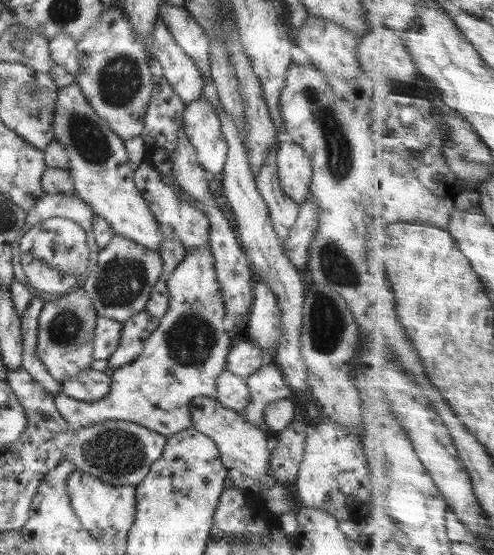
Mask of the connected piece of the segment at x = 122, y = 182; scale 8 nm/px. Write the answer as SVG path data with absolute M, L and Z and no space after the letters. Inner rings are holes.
M77 82L59 89L53 118L53 134L54 140L67 153L67 171L73 179L75 196L86 202L95 215L104 218L111 225L113 232L155 251L163 260L160 254L162 234L158 222L149 210L148 202L135 187L135 166L127 158L124 141L95 113Z

